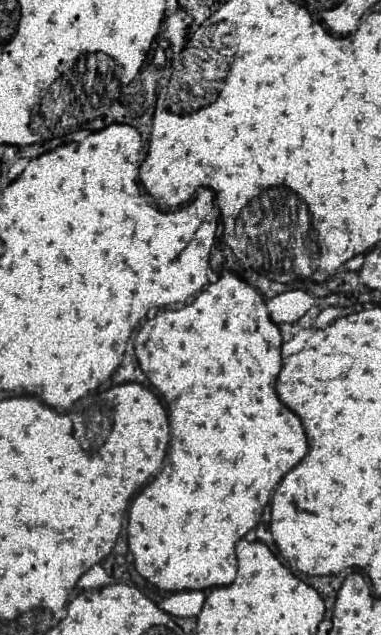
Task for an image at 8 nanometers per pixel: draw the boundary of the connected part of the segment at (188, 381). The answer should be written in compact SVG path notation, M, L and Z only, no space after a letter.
M224 273L216 283L208 285L202 293L196 295L194 303L178 309L178 311L166 311L156 315L154 319L148 319L146 325L136 335L136 359L140 363L140 369L144 375L152 381L152 385L164 395L168 407L170 407L170 419L172 419L172 445L170 453L160 469L160 475L156 481L152 481L146 489L142 489L128 509L127 531L128 549L134 557L138 573L148 579L152 585L166 589L166 591L192 591L192 589L214 589L234 583L238 573L238 563L234 555L234 545L256 527L260 521L260 515L268 503L270 491L278 487L278 483L284 479L286 471L294 469L302 459L306 459L306 451L310 451L310 445L306 443L306 433L300 423L300 419L278 401L276 395L276 381L282 371L282 357L280 357L280 345L282 345L282 333L272 323L268 307L264 297L250 287L244 279L240 279L234 273Z

